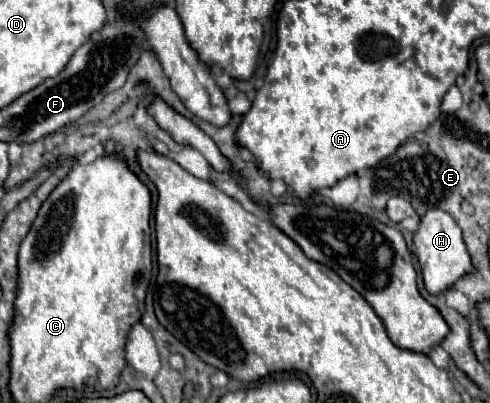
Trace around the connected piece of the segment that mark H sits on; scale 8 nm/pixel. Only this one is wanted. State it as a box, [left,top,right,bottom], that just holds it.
[414,210,474,294]

